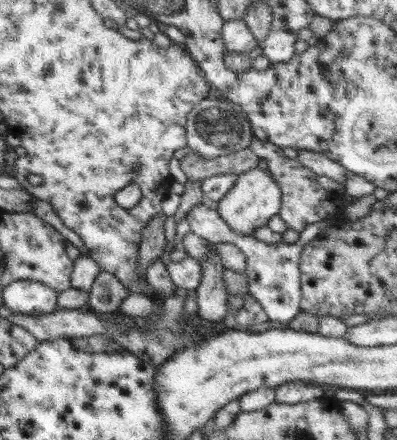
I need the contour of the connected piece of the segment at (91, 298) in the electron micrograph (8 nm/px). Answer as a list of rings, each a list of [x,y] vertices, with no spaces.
[[[101,271],[88,293],[87,309],[102,316],[118,314],[119,304],[129,296],[129,290],[113,275]]]

